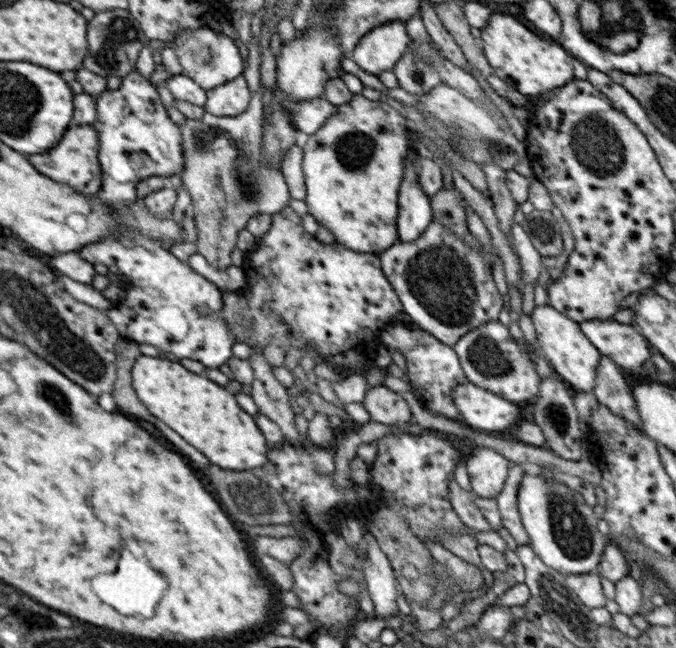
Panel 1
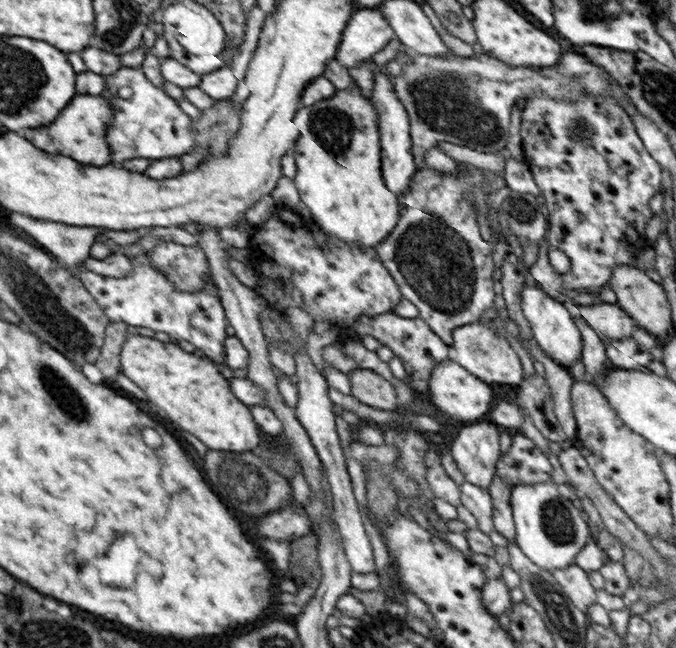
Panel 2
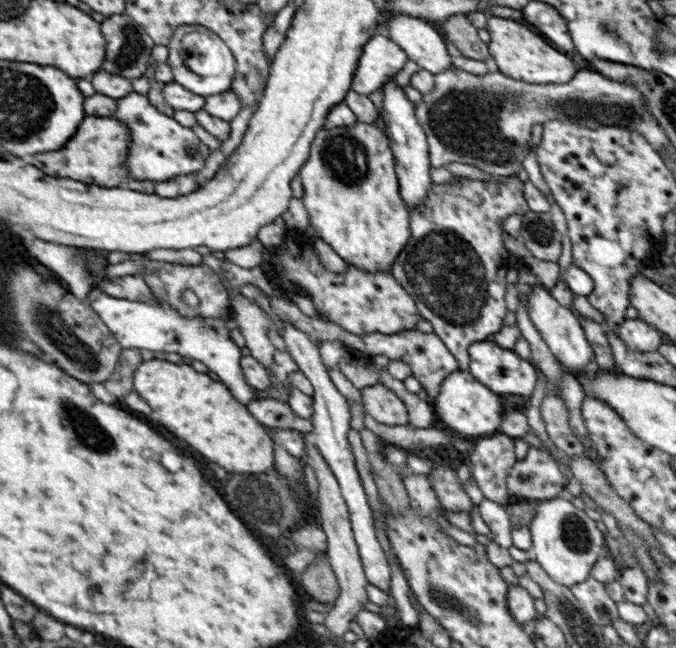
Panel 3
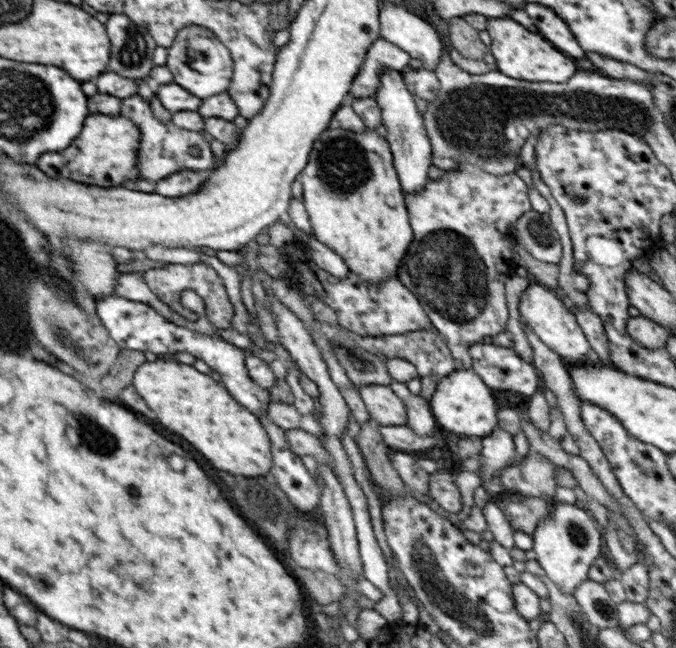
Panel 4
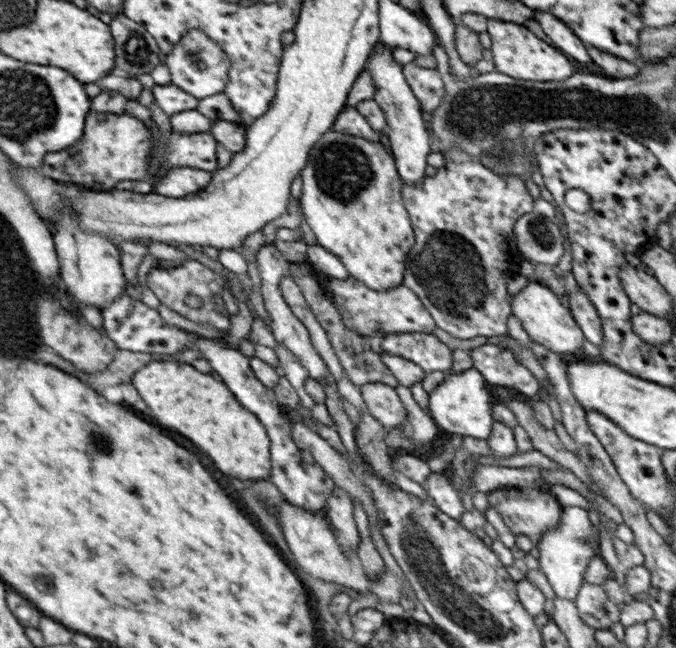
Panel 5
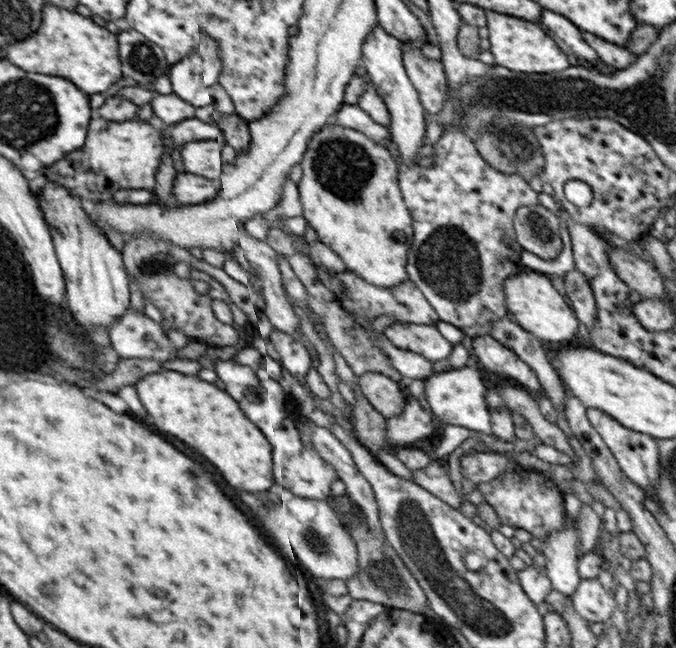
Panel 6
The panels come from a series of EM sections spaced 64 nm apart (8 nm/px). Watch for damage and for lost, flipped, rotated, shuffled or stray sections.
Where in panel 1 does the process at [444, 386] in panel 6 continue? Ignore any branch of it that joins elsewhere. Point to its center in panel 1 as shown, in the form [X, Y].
[482, 409]

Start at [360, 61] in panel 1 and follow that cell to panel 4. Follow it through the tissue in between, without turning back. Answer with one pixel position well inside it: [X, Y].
[383, 54]

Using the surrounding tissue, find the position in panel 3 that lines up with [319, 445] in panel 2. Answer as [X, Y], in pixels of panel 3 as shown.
[333, 463]

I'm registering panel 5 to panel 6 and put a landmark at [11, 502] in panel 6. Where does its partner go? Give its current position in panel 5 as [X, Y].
[10, 493]

